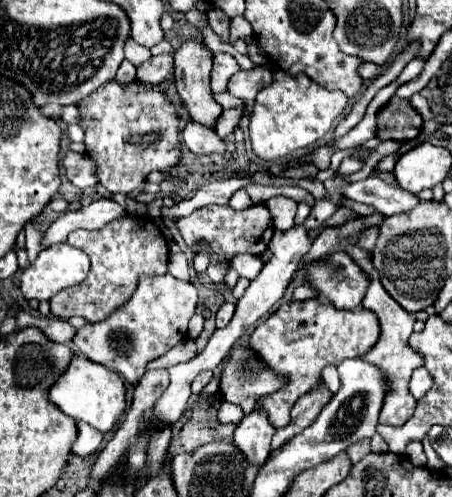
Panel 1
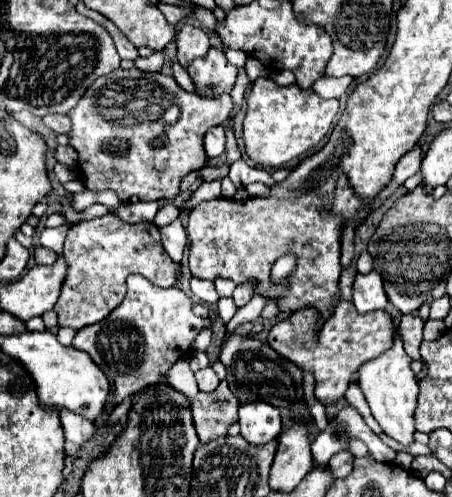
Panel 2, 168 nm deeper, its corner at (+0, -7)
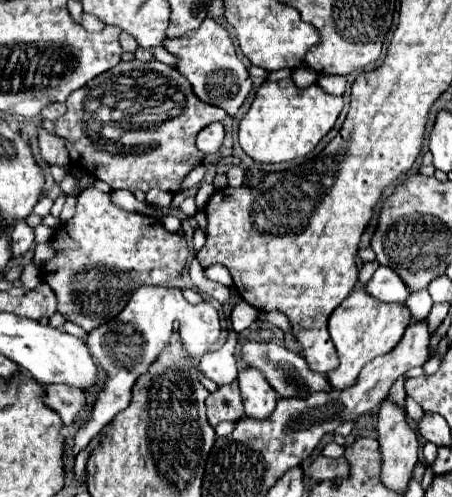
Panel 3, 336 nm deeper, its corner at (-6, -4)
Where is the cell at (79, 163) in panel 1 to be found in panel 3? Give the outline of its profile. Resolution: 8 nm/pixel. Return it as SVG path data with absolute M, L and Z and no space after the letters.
M39 129L39 147L41 147L41 157L49 165L59 165L59 167L69 167L71 159L65 149L65 141L57 135L49 135L45 129Z

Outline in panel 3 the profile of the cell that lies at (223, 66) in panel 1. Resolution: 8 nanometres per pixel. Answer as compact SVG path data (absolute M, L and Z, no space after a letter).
M207 17L195 33L187 33L187 37L183 39L165 39L163 47L179 57L177 69L189 79L195 95L201 101L225 109L231 117L239 111L251 91L251 77L247 73L247 67L237 57L223 25L219 25L213 17Z

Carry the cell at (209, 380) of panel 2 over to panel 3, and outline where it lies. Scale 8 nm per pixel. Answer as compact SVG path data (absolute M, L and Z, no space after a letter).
M229 331L227 343L223 347L215 347L211 349L211 353L205 353L201 357L199 369L205 373L205 377L215 381L217 385L227 385L237 377L239 371L233 357L235 345L237 345L237 333Z

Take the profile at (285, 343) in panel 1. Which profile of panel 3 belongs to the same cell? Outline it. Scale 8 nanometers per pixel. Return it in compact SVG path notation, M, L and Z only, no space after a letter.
M353 291L329 317L329 335L341 361L337 369L327 373L329 385L333 389L345 389L347 385L351 385L365 363L369 363L377 355L389 353L401 341L409 323L411 323L411 311L405 305L375 301L365 291Z

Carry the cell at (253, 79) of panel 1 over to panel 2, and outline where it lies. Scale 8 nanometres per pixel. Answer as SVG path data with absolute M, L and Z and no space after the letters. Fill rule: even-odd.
M117 68L109 76L97 78L79 104L67 112L73 122L69 146L79 154L77 166L89 190L115 190L121 202L129 202L131 196L139 196L143 202L175 198L181 180L207 164L203 134L211 126L223 124L231 108L231 96L199 98L163 72ZM171 108L179 110L179 118L167 124L163 116Z

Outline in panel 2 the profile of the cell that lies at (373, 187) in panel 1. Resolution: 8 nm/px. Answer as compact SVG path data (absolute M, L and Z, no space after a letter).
M237 160L237 162L231 164L229 178L231 178L231 182L235 184L237 190L243 190L251 182L263 182L267 186L275 184L275 180L271 178L271 174L267 170L255 170L255 168L247 166L243 160Z

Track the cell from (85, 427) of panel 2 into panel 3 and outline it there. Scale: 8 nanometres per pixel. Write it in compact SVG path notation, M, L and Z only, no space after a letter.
M47 385L47 407L57 411L67 427L75 425L77 417L85 411L87 401L85 393L79 393L79 389L71 389L69 385Z

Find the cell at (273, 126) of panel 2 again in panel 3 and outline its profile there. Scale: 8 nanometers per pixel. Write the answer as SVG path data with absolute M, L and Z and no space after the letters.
M291 79L265 81L239 123L239 143L243 151L259 163L283 163L303 157L333 129L343 99L327 95L319 85L299 89Z

